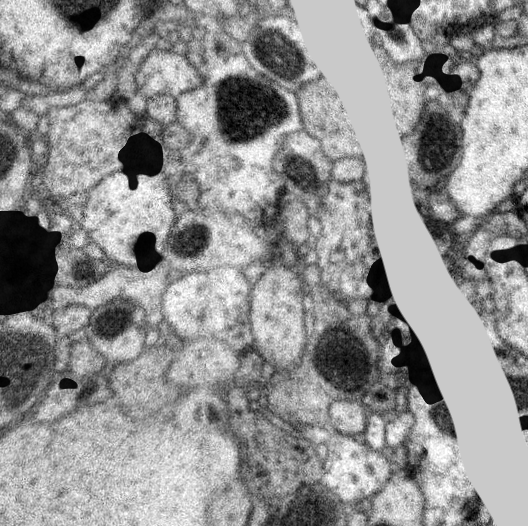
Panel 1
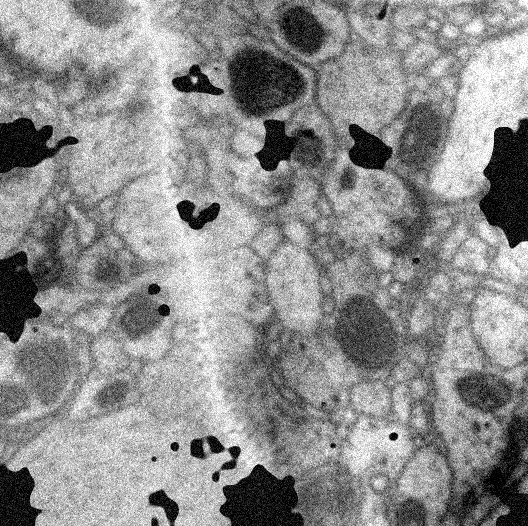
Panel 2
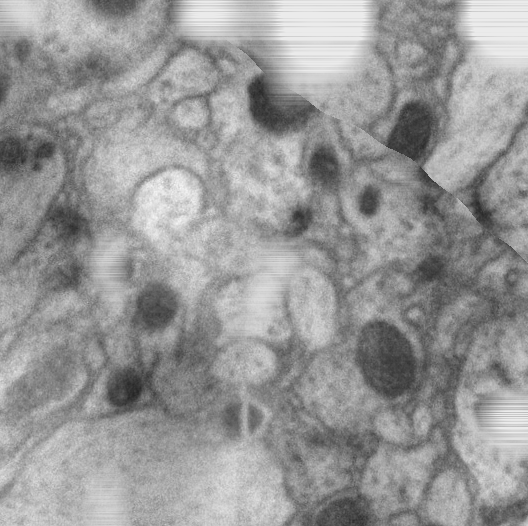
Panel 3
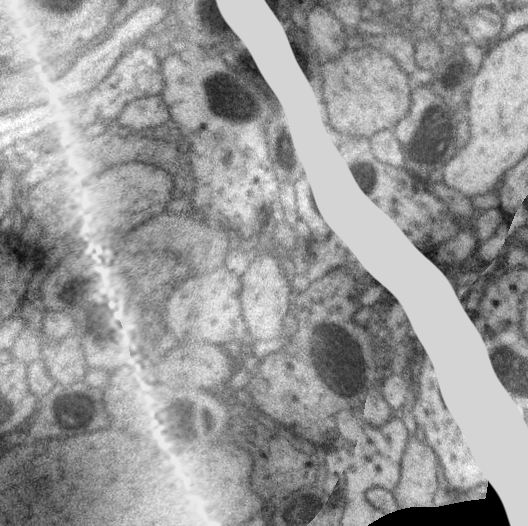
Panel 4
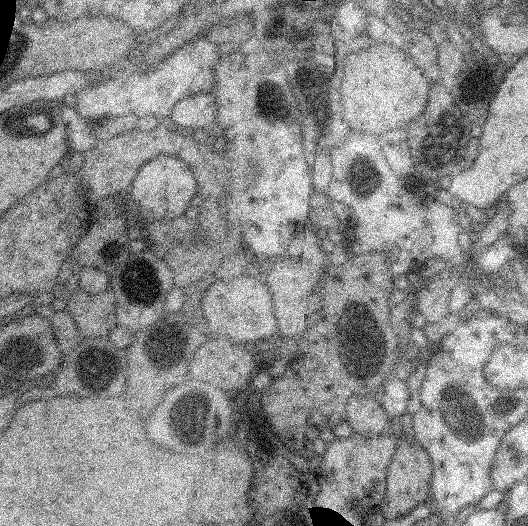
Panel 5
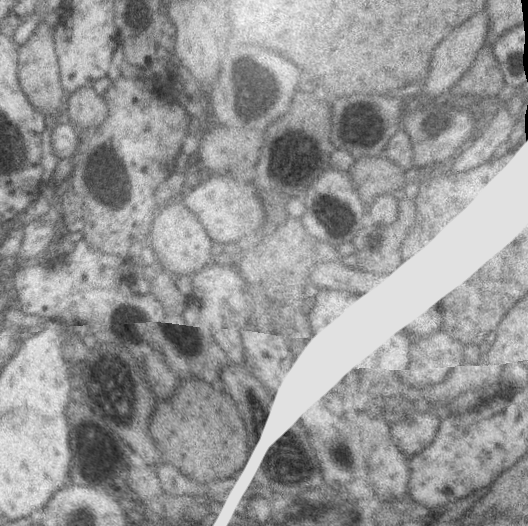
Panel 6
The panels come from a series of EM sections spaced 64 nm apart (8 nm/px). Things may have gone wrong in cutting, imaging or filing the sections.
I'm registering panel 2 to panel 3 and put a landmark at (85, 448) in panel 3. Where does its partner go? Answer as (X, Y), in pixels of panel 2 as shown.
(73, 449)

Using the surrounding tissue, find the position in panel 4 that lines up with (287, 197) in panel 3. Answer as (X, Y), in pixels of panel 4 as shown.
(254, 190)

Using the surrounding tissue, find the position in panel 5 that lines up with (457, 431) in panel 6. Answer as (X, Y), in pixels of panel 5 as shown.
(156, 103)

